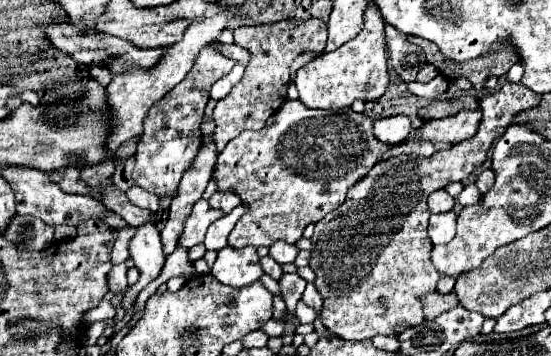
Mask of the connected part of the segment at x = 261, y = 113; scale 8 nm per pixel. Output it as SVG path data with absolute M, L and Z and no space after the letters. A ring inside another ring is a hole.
M281 19L275 23L261 23L261 25L243 25L235 29L235 45L249 49L251 61L245 67L243 79L231 89L231 93L217 101L213 119L217 123L213 141L217 151L221 153L223 147L235 139L245 129L261 129L267 119L283 105L287 99L289 87L289 65L291 61L303 53L313 51L317 55L323 53L327 41L327 27L321 19L307 19L303 23L295 23L293 19Z

